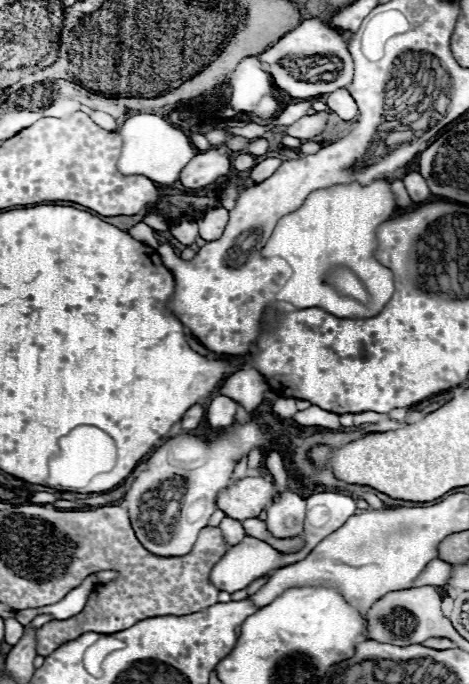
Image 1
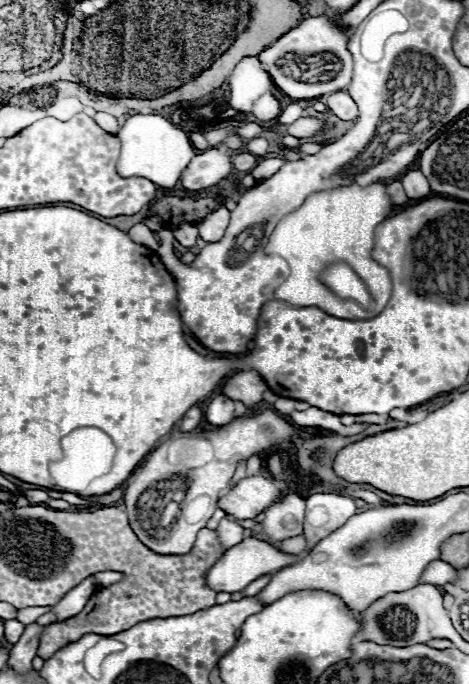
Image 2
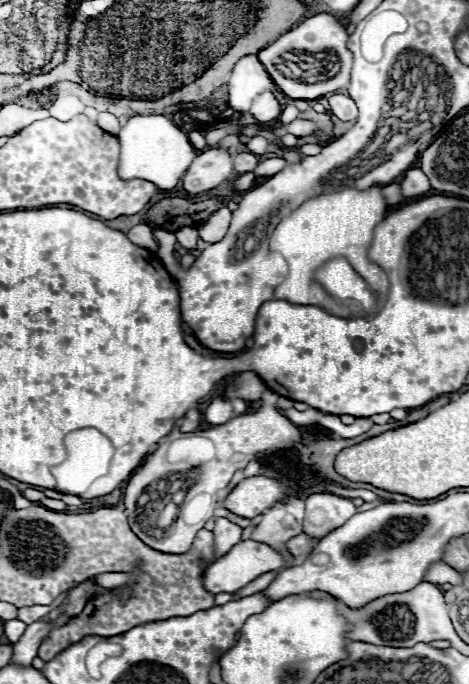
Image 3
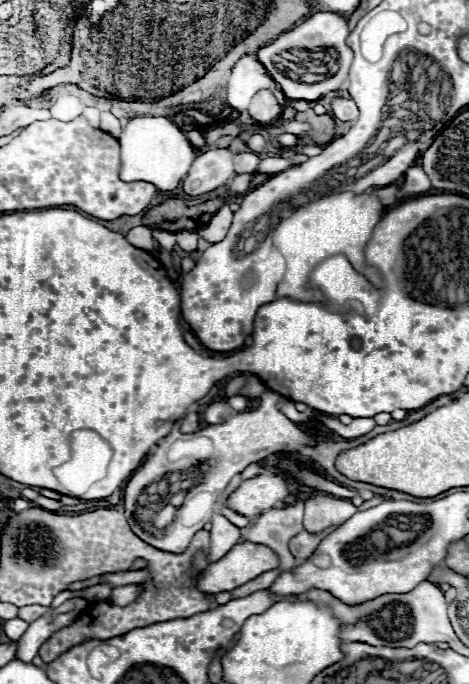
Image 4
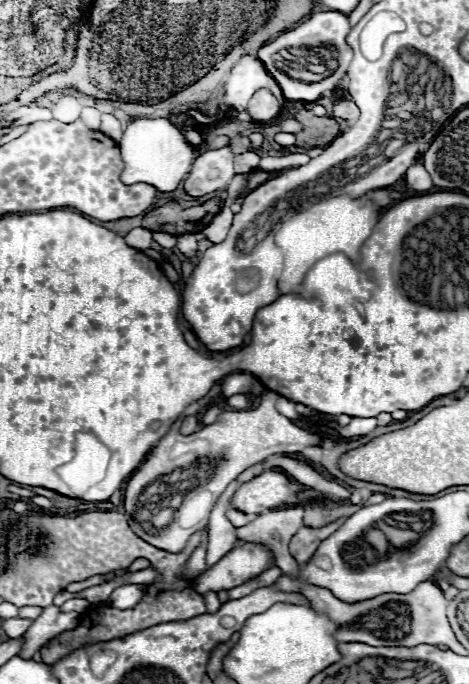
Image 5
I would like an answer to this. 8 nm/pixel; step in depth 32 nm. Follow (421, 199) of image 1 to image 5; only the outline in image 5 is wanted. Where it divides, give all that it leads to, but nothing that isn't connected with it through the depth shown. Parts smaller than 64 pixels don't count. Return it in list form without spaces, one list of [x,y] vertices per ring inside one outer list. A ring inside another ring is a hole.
[[[414,164],[406,170],[406,190],[408,192],[426,192],[432,188],[430,174],[422,168],[422,164]]]

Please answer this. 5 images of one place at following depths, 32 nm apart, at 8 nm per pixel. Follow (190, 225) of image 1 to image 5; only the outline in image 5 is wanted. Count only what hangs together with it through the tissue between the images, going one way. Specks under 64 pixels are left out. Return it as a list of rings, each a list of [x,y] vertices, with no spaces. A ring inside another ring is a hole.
[[[186,232],[186,234],[180,234],[178,236],[178,248],[180,248],[180,252],[184,252],[188,258],[194,258],[196,256],[196,234],[190,234],[190,232]]]

